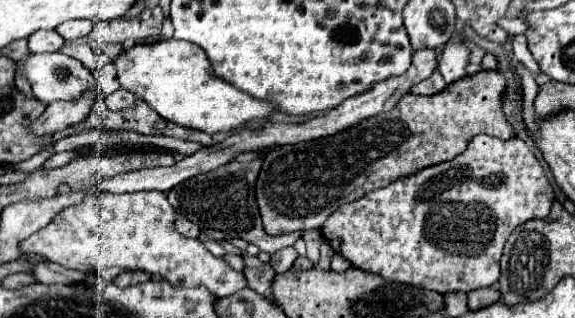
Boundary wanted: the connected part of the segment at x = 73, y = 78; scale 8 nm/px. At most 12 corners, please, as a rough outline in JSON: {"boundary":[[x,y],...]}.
{"boundary":[[31,54],[23,72],[45,104],[103,98],[93,72],[79,60]]}

